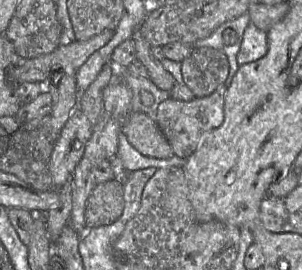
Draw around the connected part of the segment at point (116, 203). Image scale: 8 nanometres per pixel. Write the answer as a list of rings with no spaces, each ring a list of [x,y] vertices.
[[[112,179],[97,184],[85,208],[87,228],[110,225],[117,221],[125,206],[122,181]]]

